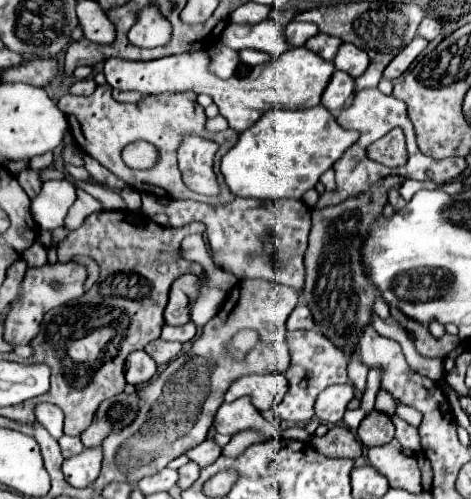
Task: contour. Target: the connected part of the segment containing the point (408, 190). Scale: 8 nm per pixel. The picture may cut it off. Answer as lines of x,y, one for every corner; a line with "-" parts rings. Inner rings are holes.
406,179
402,183
402,187
400,187
400,197
406,199
406,201
410,201
418,191
422,191
422,189
434,189
434,187
436,187
436,183
432,183
432,181
412,181
412,179

